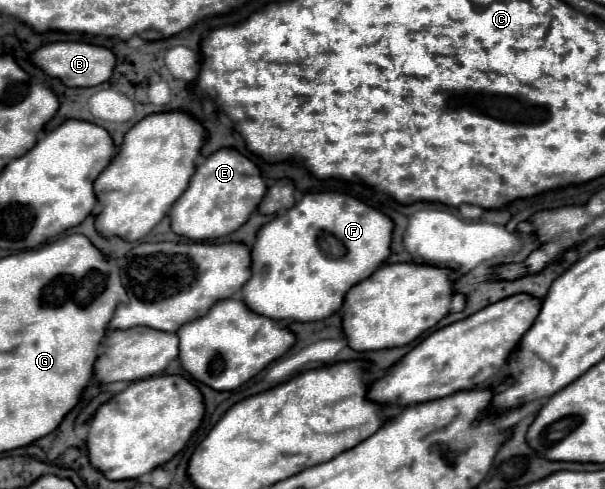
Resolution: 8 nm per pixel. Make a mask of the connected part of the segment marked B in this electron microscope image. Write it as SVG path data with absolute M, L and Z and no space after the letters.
M62 41L62 43L48 43L42 49L38 49L32 57L32 61L44 69L46 75L62 79L68 87L94 87L100 83L106 83L116 67L116 55L98 45L90 43L78 43L78 41Z

